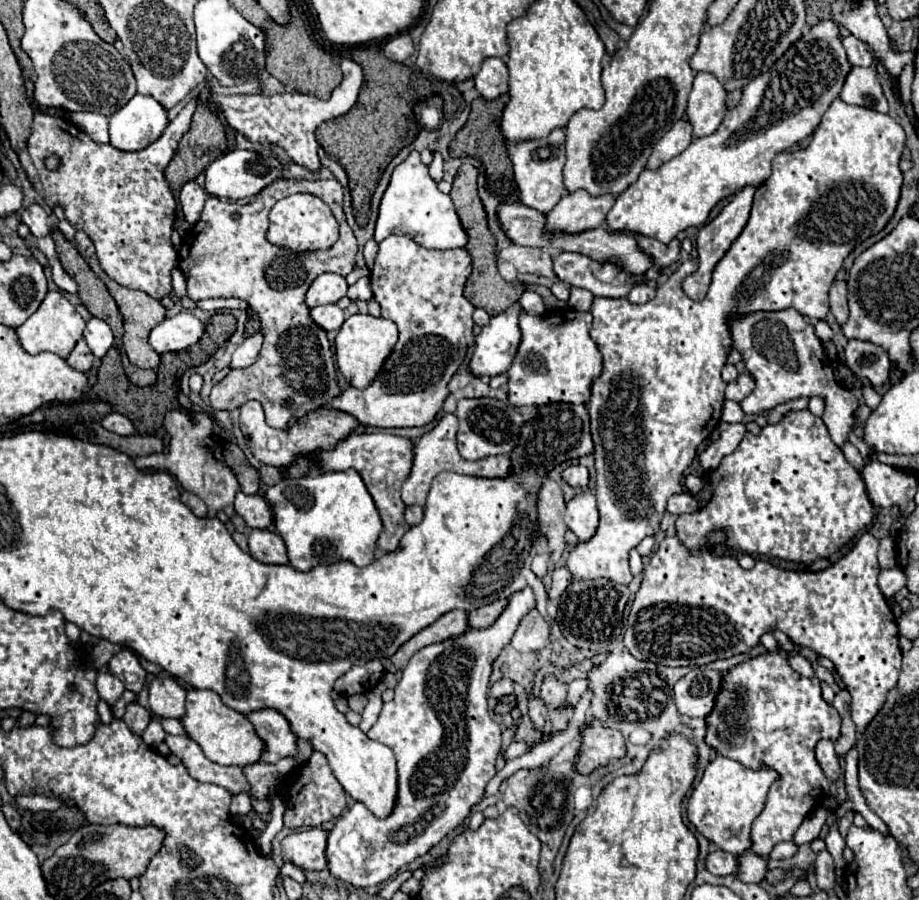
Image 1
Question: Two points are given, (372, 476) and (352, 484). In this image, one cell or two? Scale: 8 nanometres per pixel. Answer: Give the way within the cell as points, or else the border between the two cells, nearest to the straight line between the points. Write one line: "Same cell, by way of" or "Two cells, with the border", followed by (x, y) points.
Two cells, with the border (298, 478), (314, 472), (325, 473), (330, 471), (340, 472), (348, 469), (357, 470), (379, 511), (383, 525), (382, 531)

